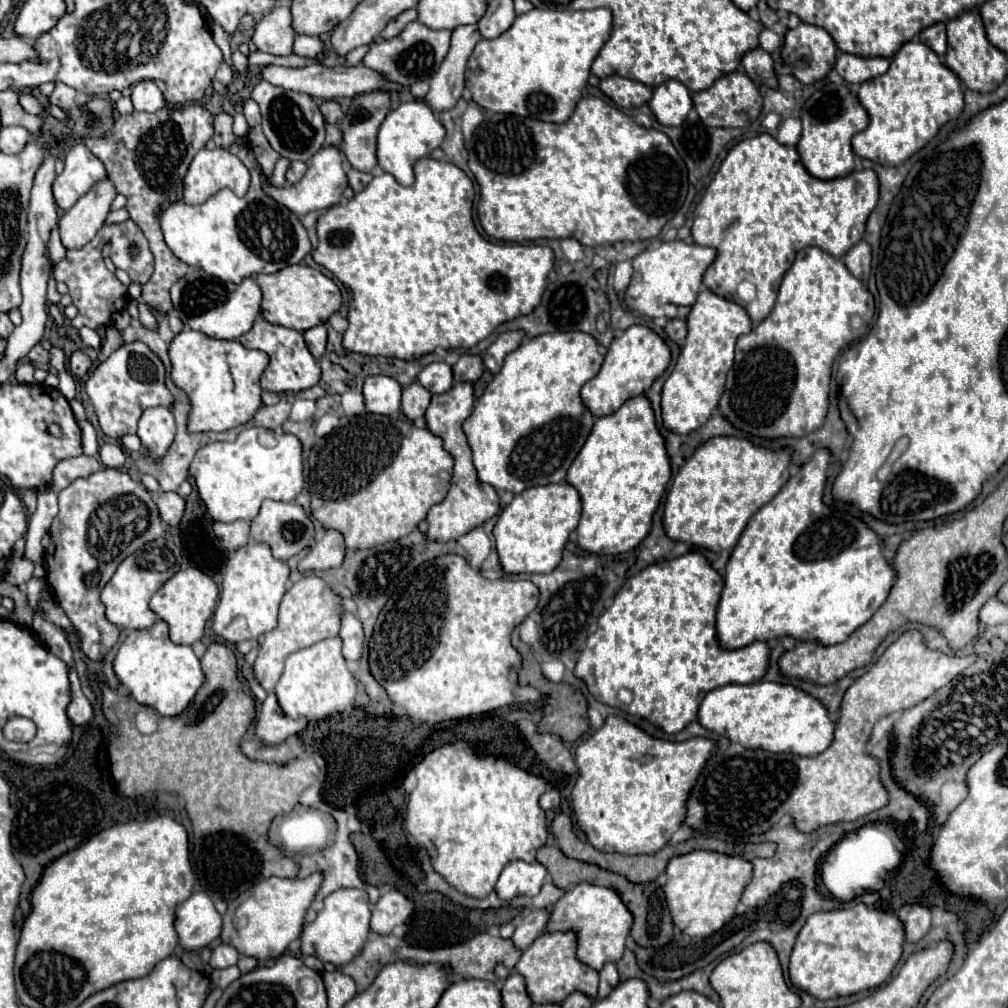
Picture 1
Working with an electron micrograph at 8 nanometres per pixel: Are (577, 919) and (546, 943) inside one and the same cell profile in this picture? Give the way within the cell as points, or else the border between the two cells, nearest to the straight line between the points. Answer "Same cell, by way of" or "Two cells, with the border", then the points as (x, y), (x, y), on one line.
Two cells, with the border (546, 931), (575, 930), (578, 940), (577, 958), (583, 964), (587, 964), (587, 966), (599, 971)

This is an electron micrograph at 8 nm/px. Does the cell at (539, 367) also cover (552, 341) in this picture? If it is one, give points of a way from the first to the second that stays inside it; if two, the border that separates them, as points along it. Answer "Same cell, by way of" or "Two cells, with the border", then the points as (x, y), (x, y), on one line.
Same cell, by way of (548, 354)

